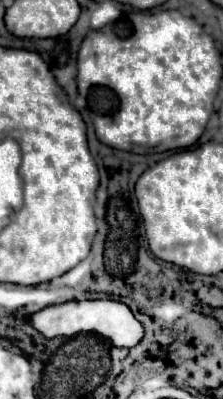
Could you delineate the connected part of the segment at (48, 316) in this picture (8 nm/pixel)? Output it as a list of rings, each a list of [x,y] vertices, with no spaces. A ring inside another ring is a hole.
[[[105,298],[105,300],[85,300],[85,302],[75,302],[73,300],[73,302],[49,306],[49,308],[43,308],[39,312],[35,312],[31,316],[31,324],[45,338],[73,336],[73,334],[79,334],[79,332],[95,332],[95,334],[107,338],[117,348],[133,348],[145,336],[145,328],[141,326],[141,322],[137,322],[137,318],[129,310],[129,306],[125,306],[119,300],[111,300],[111,298]],[[41,320],[47,320],[47,326],[41,326]]]

